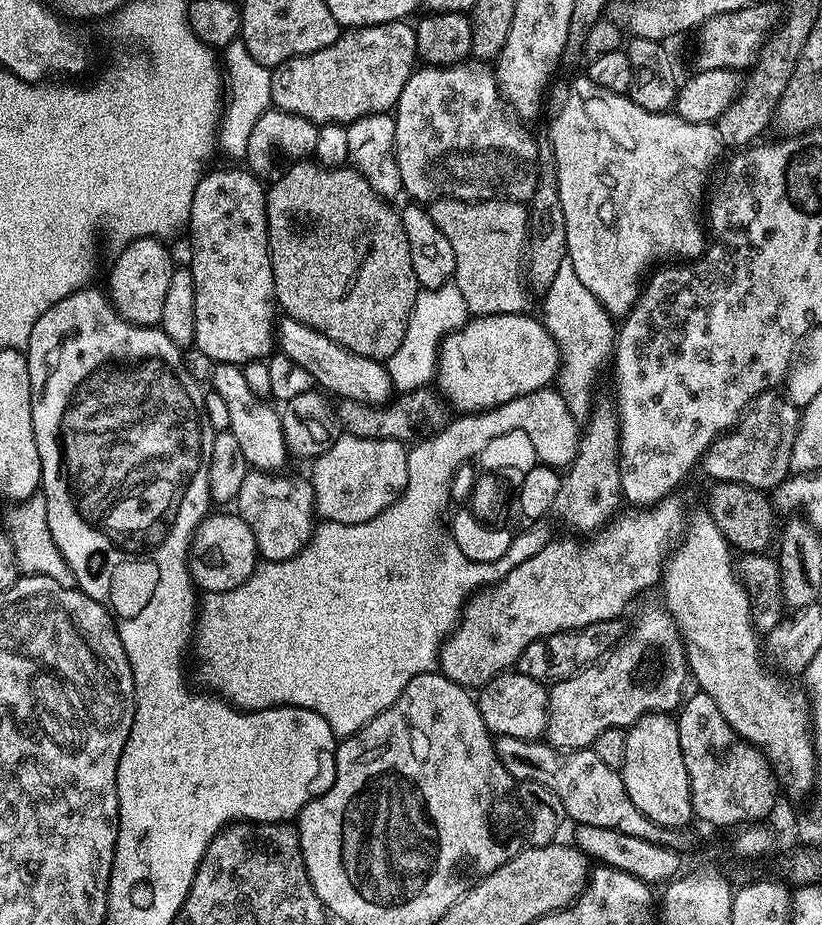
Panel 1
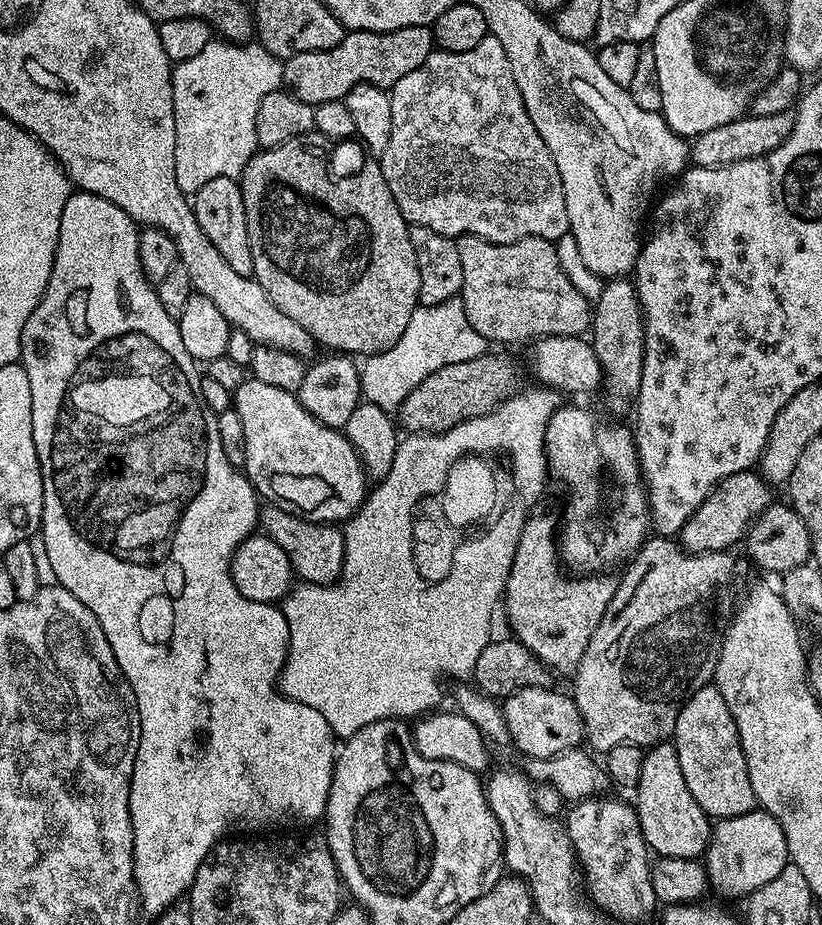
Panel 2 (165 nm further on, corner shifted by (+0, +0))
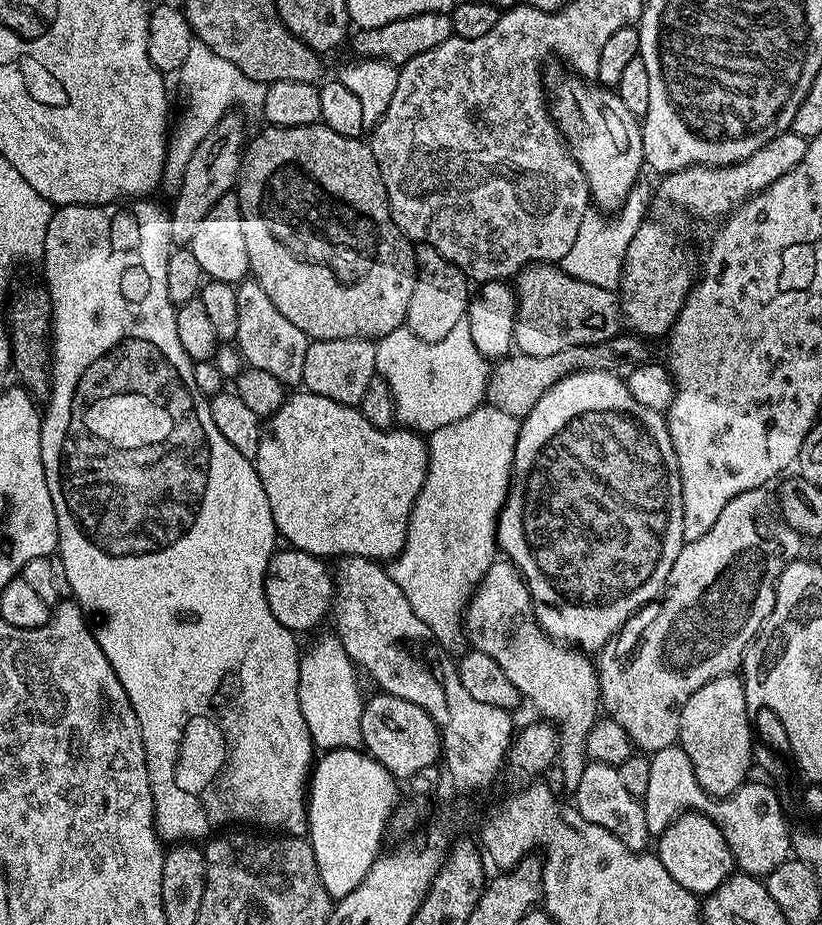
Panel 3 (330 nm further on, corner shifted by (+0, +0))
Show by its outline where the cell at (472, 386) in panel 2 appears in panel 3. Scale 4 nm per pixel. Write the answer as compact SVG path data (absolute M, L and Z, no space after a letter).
M618 334L601 344L587 344L586 346L570 346L570 350L558 350L558 354L546 354L546 358L534 358L523 354L509 354L499 361L500 364L491 369L488 378L487 403L498 410L506 410L506 414L523 418L538 406L538 398L550 390L562 378L571 372L581 372L587 368L601 368L607 372L631 370L639 364L649 363L653 359L652 352L648 349L649 341L645 337L635 334Z

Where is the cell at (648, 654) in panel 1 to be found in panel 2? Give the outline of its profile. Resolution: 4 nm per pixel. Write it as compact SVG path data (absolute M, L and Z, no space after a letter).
M653 535L631 557L629 568L624 577L619 577L614 598L570 680L570 695L582 714L587 743L592 743L601 754L623 743L639 746L665 743L685 702L699 688L713 683L724 645L722 624L720 628L716 621L716 595L732 580L736 568L732 555L731 551L688 552L675 539Z

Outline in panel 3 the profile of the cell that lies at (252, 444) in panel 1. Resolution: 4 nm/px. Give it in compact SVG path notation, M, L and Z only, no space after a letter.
M296 390L285 399L284 404L267 421L266 427L260 433L260 445L255 458L256 473L262 482L262 490L266 490L266 498L270 498L270 514L274 514L277 533L288 539L287 543L311 556L321 558L339 558L342 556L357 556L377 562L391 562L401 552L408 533L408 519L412 513L414 502L426 482L428 473L428 446L425 437L419 432L411 431L403 426L379 428L370 426L366 418L360 413L359 407L342 402L334 402L334 398L322 398L322 394L314 394L307 390Z

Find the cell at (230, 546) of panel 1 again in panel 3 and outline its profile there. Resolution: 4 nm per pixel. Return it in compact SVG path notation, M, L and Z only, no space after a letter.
M291 546L272 553L268 569L264 575L264 593L266 602L270 602L270 610L274 610L274 618L282 622L290 631L297 634L308 632L320 619L332 611L334 603L334 572L328 568L323 559L311 556L300 548Z

